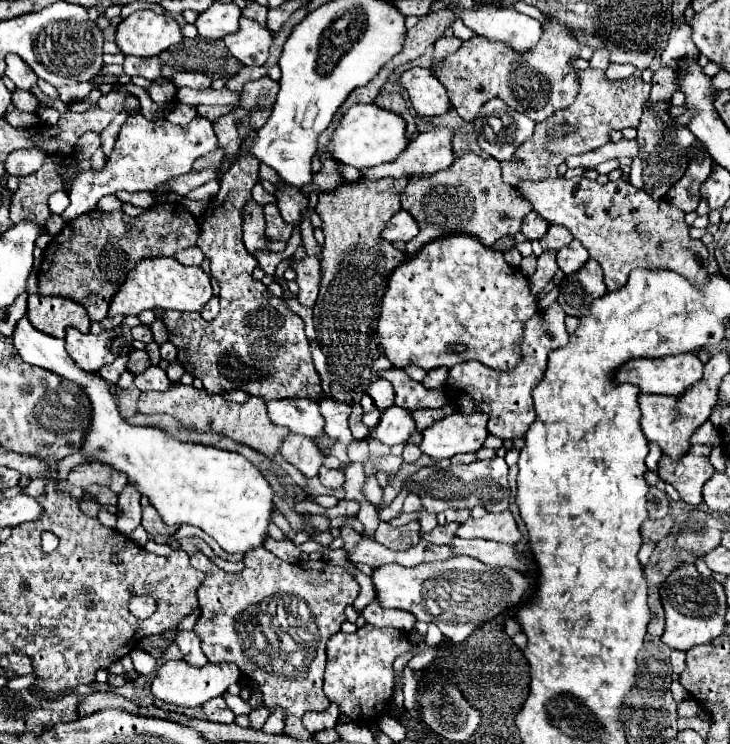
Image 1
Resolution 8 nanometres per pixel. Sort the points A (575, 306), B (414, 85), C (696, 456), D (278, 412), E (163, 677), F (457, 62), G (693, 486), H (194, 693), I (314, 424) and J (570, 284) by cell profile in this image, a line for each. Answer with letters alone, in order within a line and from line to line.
A J
B
C G
D I
E H
F

